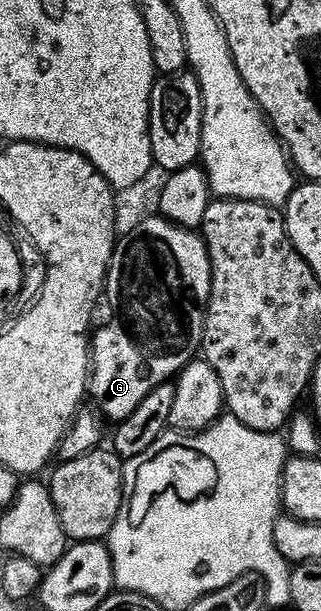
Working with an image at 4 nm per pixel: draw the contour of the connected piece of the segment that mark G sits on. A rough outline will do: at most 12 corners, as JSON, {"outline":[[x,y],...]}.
{"outline":[[195,229],[119,235],[90,334],[109,423],[197,357],[212,269]]}

